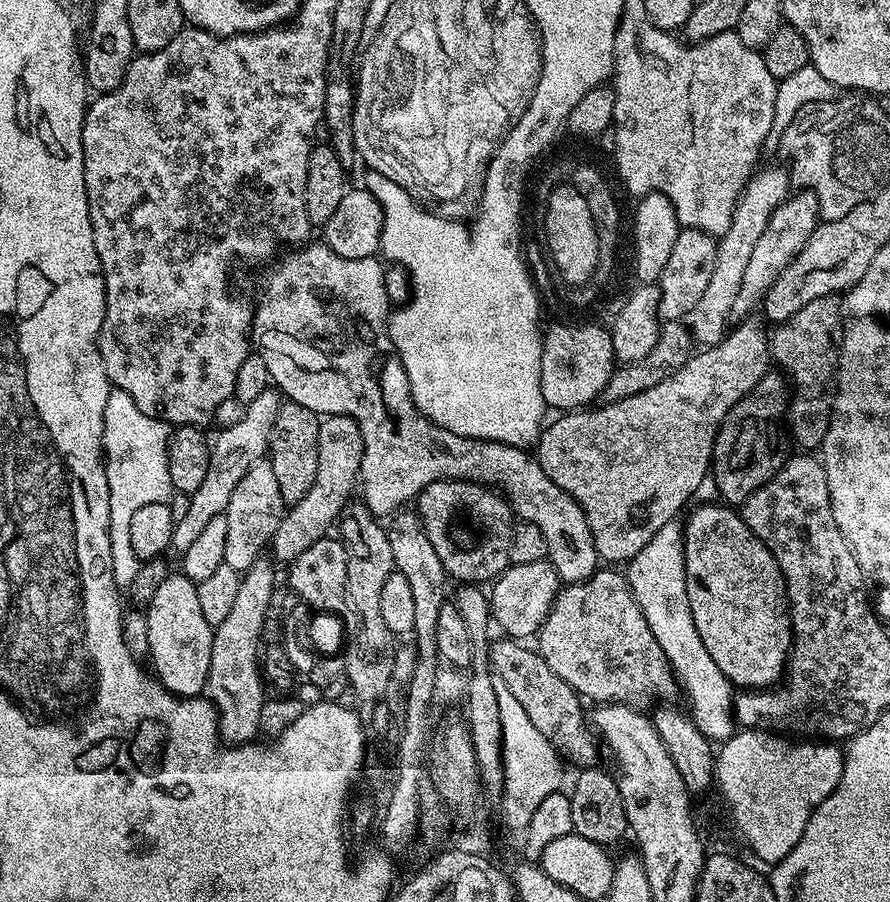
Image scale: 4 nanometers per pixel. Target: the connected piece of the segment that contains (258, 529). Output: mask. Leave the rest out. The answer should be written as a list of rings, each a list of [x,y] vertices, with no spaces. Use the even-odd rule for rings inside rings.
[[[271,459],[254,462],[254,466],[250,466],[238,481],[238,486],[234,486],[234,494],[230,494],[230,502],[223,515],[226,518],[224,564],[234,566],[236,572],[243,574],[254,561],[261,559],[263,552],[260,551],[271,545],[274,530],[278,530],[278,522],[282,522],[285,511],[286,505],[278,490],[278,478]]]

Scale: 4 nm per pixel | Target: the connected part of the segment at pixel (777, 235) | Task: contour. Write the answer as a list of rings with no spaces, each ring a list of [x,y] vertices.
[[[796,190],[787,200],[779,204],[770,214],[770,222],[766,222],[766,230],[762,230],[758,243],[748,261],[742,277],[742,287],[738,289],[738,298],[734,298],[732,320],[743,321],[752,311],[759,309],[764,303],[764,296],[774,286],[778,274],[798,258],[798,250],[806,246],[810,234],[814,234],[816,225],[821,223],[818,198],[807,190]]]

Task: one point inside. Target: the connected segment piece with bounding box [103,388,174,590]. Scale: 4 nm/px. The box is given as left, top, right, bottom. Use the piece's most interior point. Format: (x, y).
(135, 444)

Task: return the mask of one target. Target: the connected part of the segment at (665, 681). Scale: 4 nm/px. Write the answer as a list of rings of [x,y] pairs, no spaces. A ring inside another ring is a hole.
[[[598,570],[590,579],[584,580],[581,584],[564,584],[560,592],[556,595],[556,600],[552,603],[550,614],[545,618],[544,625],[538,633],[538,651],[540,657],[546,662],[546,666],[550,666],[550,670],[554,670],[554,674],[558,674],[558,678],[562,678],[562,682],[566,682],[566,686],[570,686],[576,691],[577,696],[585,701],[596,700],[597,705],[602,704],[626,704],[629,706],[644,706],[640,704],[648,704],[651,700],[660,700],[656,702],[672,702],[675,696],[678,696],[678,685],[676,675],[672,673],[670,662],[666,658],[666,654],[662,654],[662,646],[658,646],[658,640],[654,638],[654,630],[650,630],[650,626],[646,622],[646,618],[642,614],[642,610],[638,606],[638,602],[634,598],[634,594],[630,590],[625,573],[620,570],[612,570],[616,572],[604,572]]]

